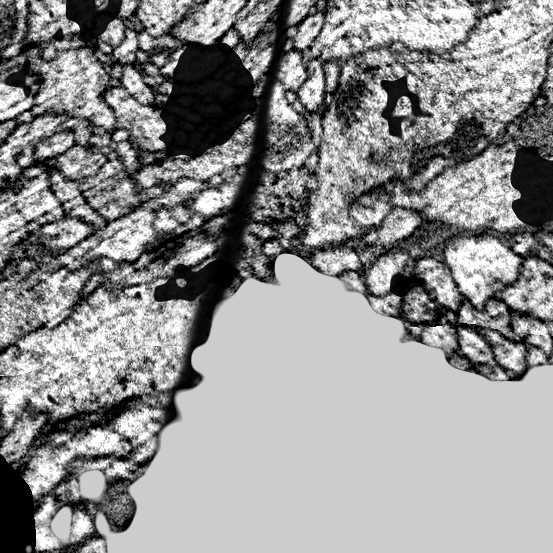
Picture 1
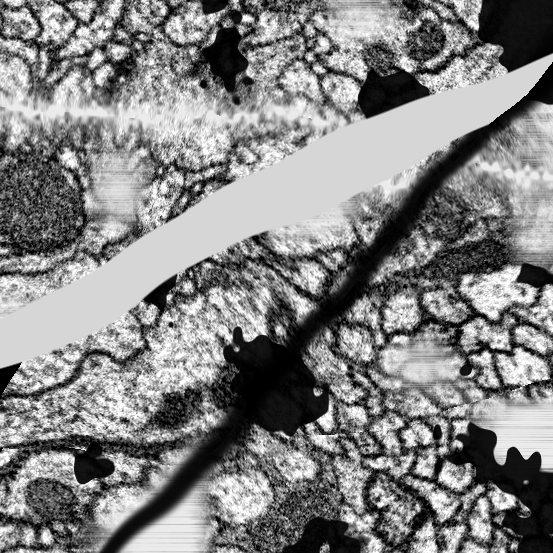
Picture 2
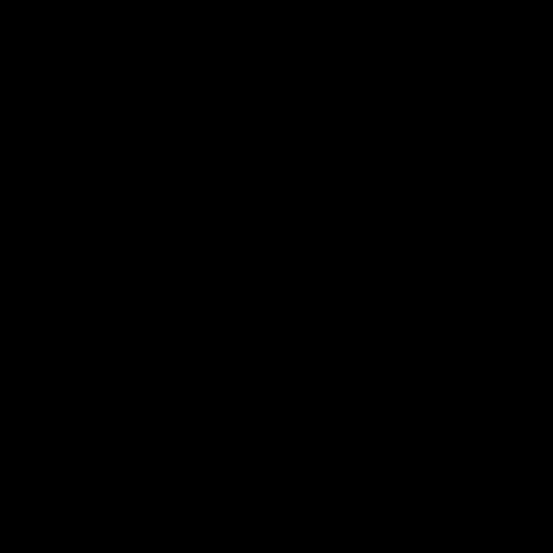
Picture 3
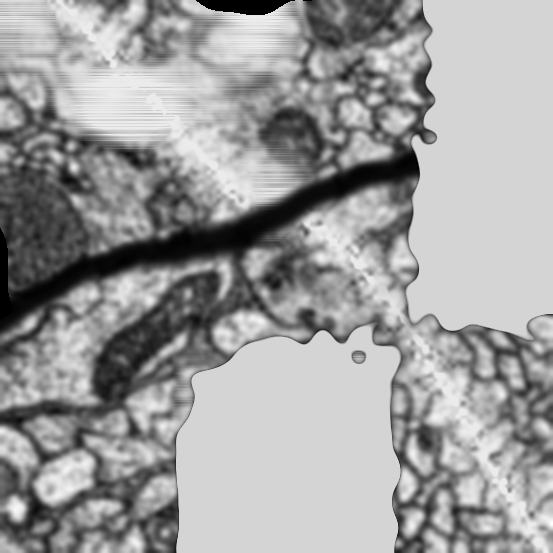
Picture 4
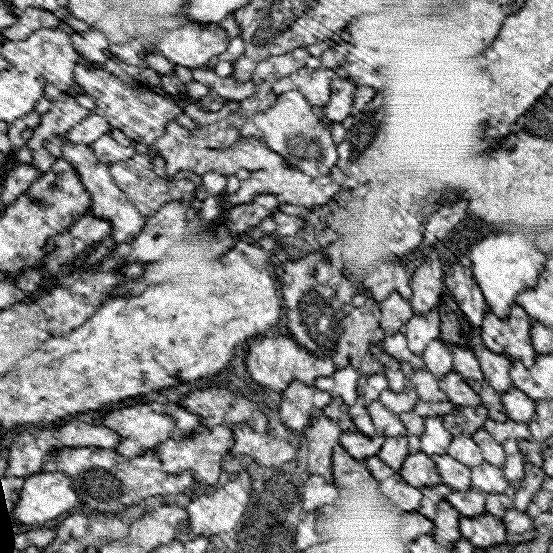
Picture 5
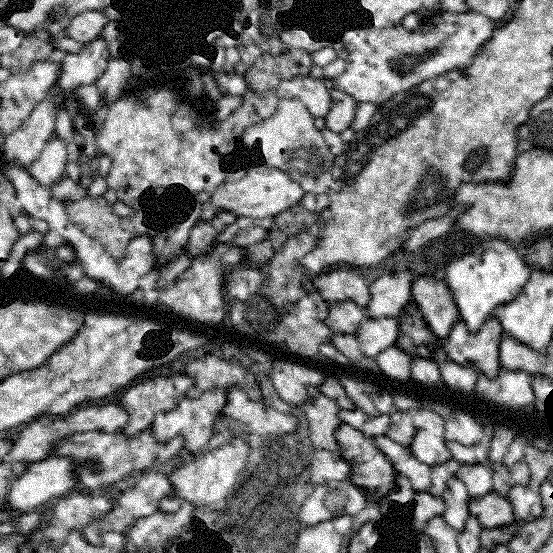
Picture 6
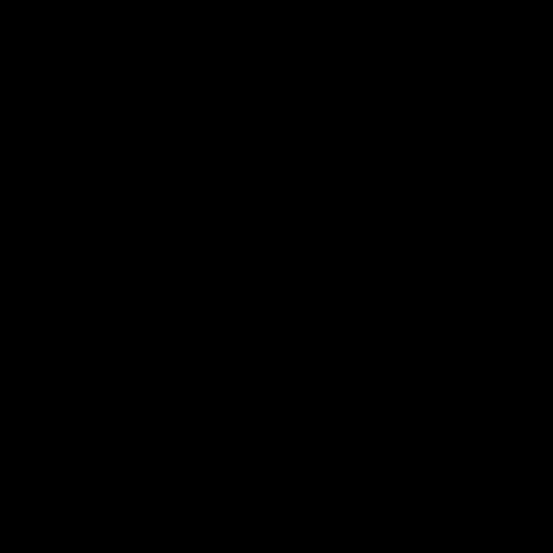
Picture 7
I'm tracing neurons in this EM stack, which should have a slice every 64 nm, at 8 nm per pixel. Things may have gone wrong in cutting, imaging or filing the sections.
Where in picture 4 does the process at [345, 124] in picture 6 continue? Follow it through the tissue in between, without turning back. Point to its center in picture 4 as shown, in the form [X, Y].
[396, 120]

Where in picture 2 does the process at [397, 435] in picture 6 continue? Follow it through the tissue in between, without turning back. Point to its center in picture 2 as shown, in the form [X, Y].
[427, 463]

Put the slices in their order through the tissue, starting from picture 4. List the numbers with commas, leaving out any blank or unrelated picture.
4, 2, 6, 5, 1

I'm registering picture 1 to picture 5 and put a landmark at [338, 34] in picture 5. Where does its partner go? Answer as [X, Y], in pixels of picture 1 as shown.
[313, 6]

